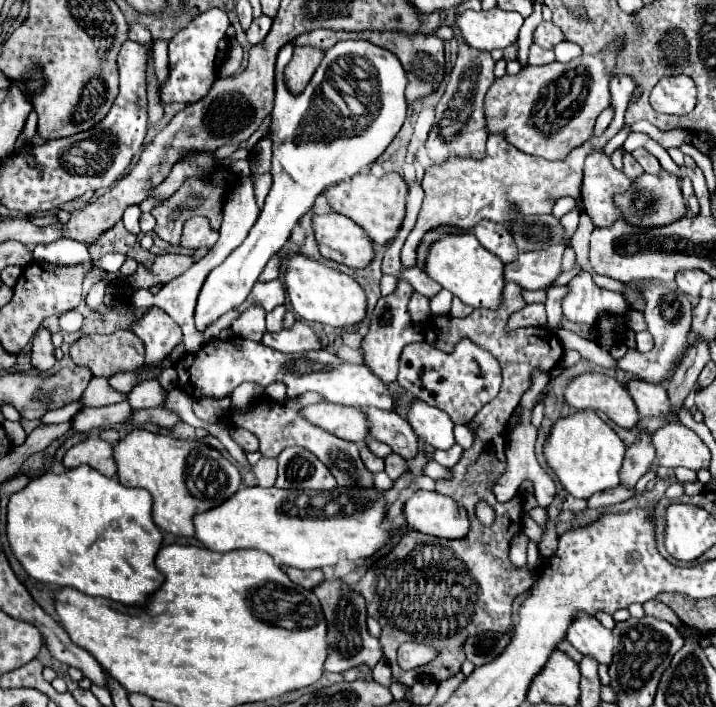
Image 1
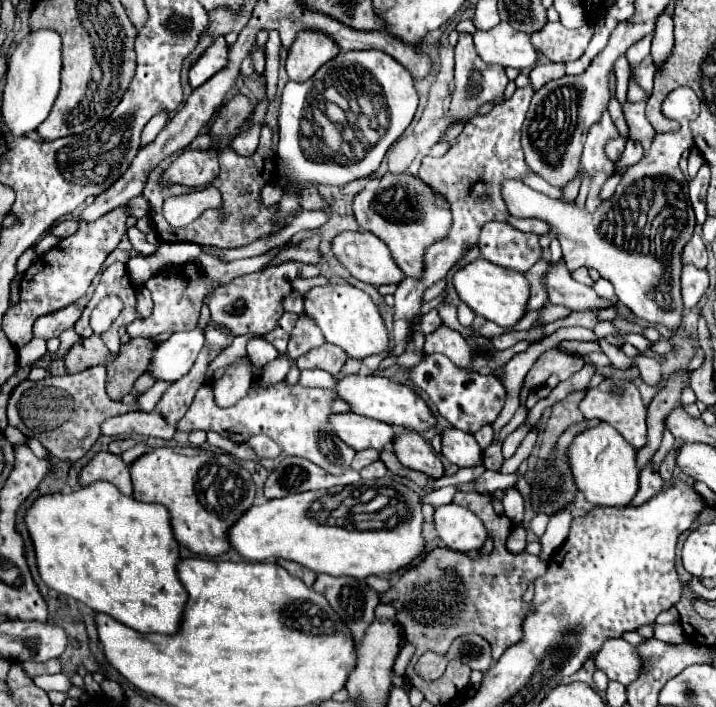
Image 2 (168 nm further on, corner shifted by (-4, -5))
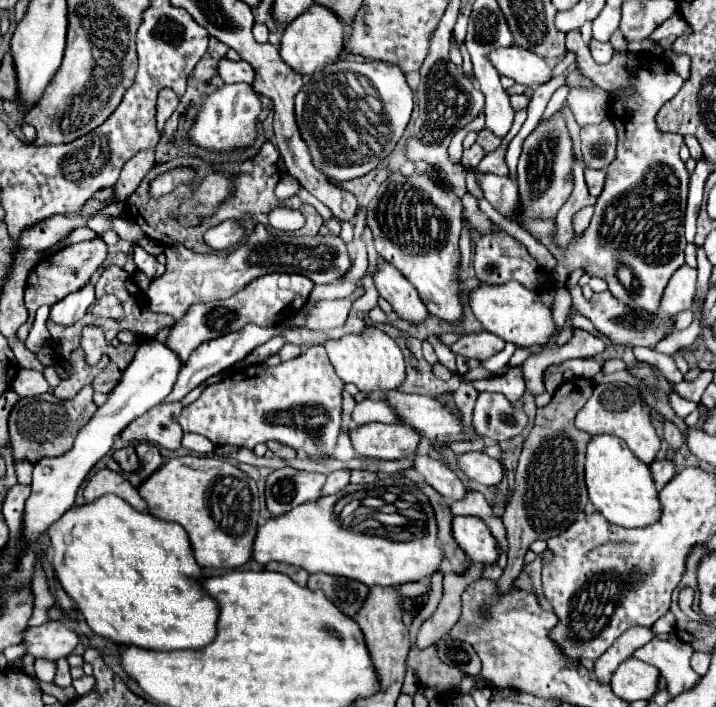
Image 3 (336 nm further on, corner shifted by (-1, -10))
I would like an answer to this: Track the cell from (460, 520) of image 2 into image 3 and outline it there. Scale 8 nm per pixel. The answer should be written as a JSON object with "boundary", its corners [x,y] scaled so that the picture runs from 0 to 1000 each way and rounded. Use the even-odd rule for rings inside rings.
{"boundary":[[[634,731],[631,760],[656,793],[676,799],[687,799],[696,793],[693,762],[676,743],[676,737],[670,737],[668,731]]]}

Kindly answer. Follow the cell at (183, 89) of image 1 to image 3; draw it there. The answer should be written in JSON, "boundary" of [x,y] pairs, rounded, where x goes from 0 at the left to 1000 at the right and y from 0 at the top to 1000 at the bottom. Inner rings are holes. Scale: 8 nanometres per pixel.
{"boundary":[[[307,83],[304,86],[304,106],[313,117],[352,117],[355,98],[344,86],[321,86]]]}

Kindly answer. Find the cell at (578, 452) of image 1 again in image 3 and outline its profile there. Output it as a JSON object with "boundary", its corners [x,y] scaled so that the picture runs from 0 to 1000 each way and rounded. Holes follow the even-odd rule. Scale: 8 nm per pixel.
{"boundary":[[[830,615],[821,627],[818,635],[818,661],[816,661],[816,680],[818,680],[818,692],[821,692],[821,706],[830,711],[830,717],[858,743],[869,743],[869,745],[902,745],[908,740],[913,740],[922,728],[922,717],[919,717],[919,692],[908,675],[908,663],[902,655],[897,655],[877,632],[869,621],[858,618],[858,615]]]}

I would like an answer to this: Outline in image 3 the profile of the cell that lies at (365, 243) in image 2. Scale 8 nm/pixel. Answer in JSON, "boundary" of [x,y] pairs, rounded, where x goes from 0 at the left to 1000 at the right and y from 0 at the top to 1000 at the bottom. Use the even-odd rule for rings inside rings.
{"boundary":[[[531,369],[520,395],[531,420],[550,431],[550,440],[559,446],[559,451],[573,457],[589,457],[595,451],[598,437],[589,429],[584,412],[542,369]]]}

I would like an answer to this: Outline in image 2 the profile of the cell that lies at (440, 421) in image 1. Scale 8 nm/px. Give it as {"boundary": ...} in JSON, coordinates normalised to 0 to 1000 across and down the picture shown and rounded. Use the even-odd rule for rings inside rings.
{"boundary":[[[627,605],[619,611],[619,639],[630,656],[641,662],[663,662],[675,656],[675,636],[669,634],[661,614]]]}

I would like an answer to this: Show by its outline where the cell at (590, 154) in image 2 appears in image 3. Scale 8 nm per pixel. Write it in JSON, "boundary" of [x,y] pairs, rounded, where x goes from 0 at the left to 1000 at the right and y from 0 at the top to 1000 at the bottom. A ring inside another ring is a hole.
{"boundary":[[[799,123],[793,134],[793,149],[802,160],[802,168],[813,180],[841,174],[841,168],[846,165],[846,146],[849,146],[849,137],[841,126],[816,129],[816,126]]]}

